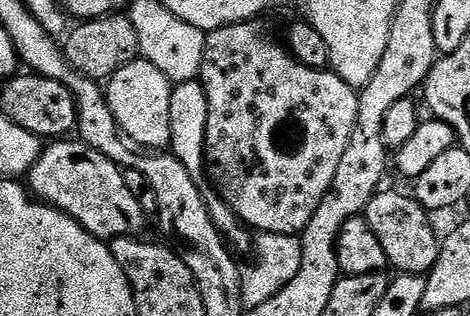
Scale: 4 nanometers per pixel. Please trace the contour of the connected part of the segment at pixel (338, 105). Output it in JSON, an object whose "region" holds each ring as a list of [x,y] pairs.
{"region":[[[261,22],[237,23],[222,27],[218,31],[207,34],[206,48],[202,54],[202,73],[200,82],[206,90],[210,112],[208,113],[208,133],[206,134],[206,162],[208,175],[214,178],[218,186],[217,194],[231,207],[247,228],[255,232],[276,233],[277,235],[297,236],[312,221],[312,213],[324,201],[332,181],[336,177],[336,169],[340,166],[340,157],[344,157],[344,149],[348,149],[354,126],[358,124],[359,92],[352,85],[348,85],[333,70],[309,67],[295,59],[285,46],[282,47],[261,27]]]}

